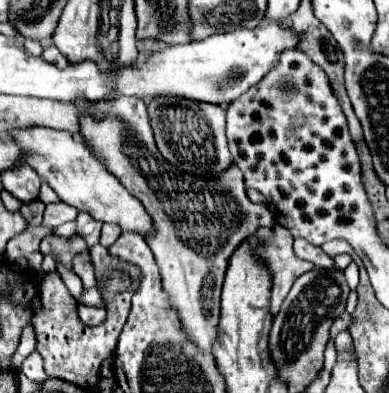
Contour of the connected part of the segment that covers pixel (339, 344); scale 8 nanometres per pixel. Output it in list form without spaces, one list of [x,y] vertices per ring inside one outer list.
[[[347,330],[340,332],[334,342],[338,352],[341,350],[350,350],[353,352],[354,350],[352,338]]]

